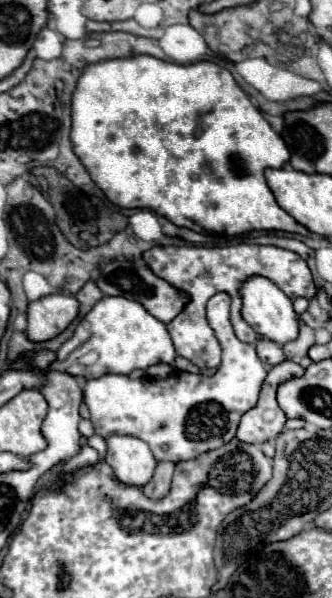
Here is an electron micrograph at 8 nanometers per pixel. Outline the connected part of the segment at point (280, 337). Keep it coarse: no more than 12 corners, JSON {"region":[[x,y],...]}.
{"region":[[267,277],[245,279],[241,317],[279,345],[299,335],[291,299]]}

